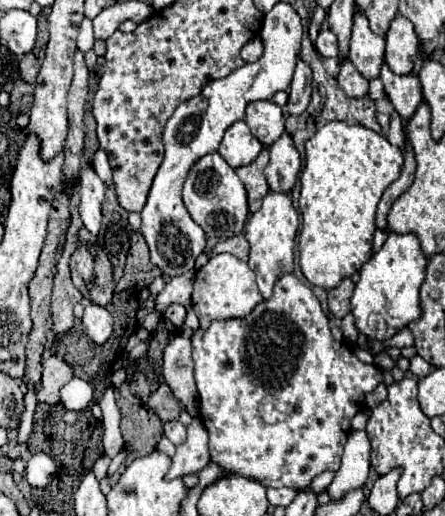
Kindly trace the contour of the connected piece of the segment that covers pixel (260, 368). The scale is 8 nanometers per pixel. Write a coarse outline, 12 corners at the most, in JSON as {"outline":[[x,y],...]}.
{"outline":[[286,273],[192,337],[210,459],[264,487],[340,467],[382,383]]}

